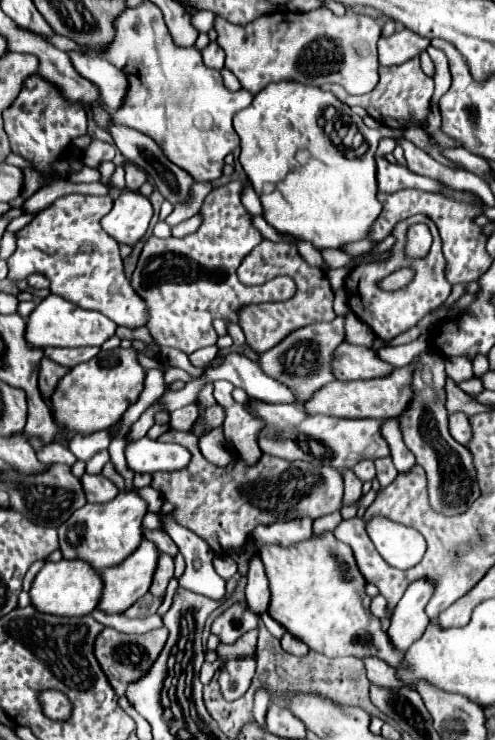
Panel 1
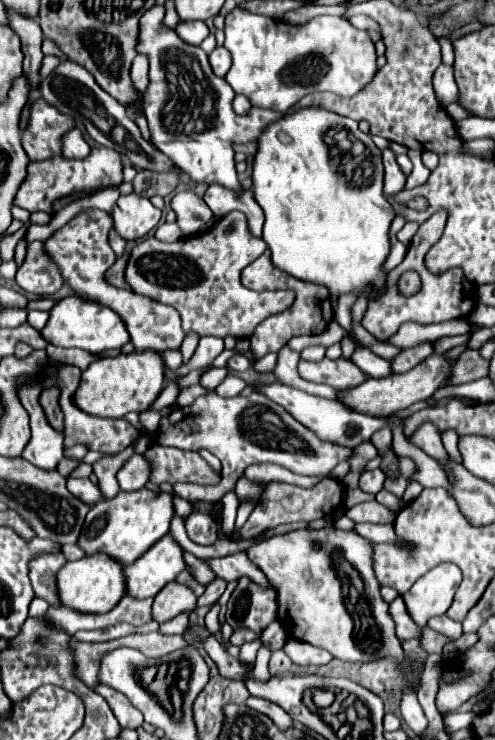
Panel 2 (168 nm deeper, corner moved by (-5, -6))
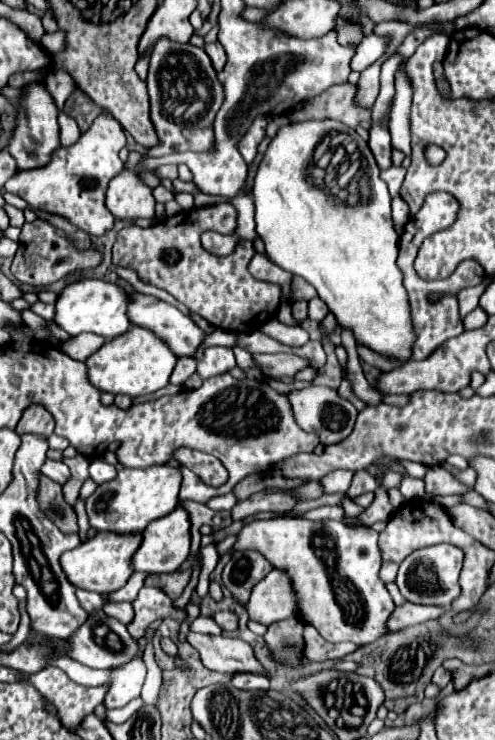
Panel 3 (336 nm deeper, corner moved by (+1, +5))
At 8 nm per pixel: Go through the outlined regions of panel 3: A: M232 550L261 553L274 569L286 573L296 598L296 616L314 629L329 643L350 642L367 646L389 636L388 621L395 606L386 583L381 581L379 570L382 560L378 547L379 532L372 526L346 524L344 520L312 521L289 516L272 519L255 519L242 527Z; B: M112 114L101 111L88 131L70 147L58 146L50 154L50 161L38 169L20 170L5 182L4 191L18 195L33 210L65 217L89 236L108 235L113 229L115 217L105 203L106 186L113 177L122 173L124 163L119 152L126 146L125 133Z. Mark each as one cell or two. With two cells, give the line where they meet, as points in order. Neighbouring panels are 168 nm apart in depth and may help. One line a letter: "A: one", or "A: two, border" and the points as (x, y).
A: one
B: one

